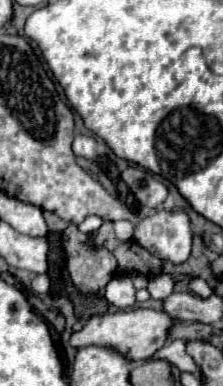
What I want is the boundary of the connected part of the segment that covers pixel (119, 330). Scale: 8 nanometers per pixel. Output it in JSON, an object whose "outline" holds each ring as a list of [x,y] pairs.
{"outline":[[[127,309],[127,311],[117,311],[117,313],[93,315],[81,331],[71,335],[71,345],[77,349],[87,347],[87,345],[113,347],[137,363],[137,361],[149,359],[155,351],[159,351],[167,343],[173,323],[175,321],[165,311],[153,311],[153,309]]]}

